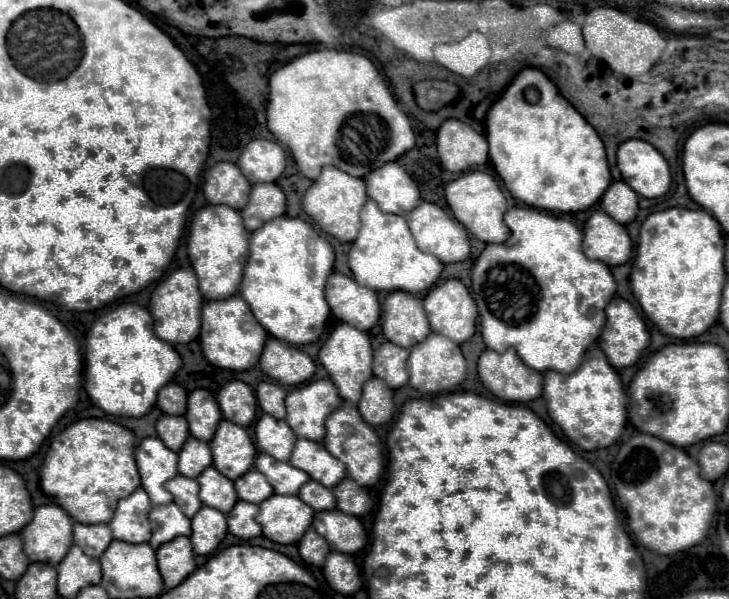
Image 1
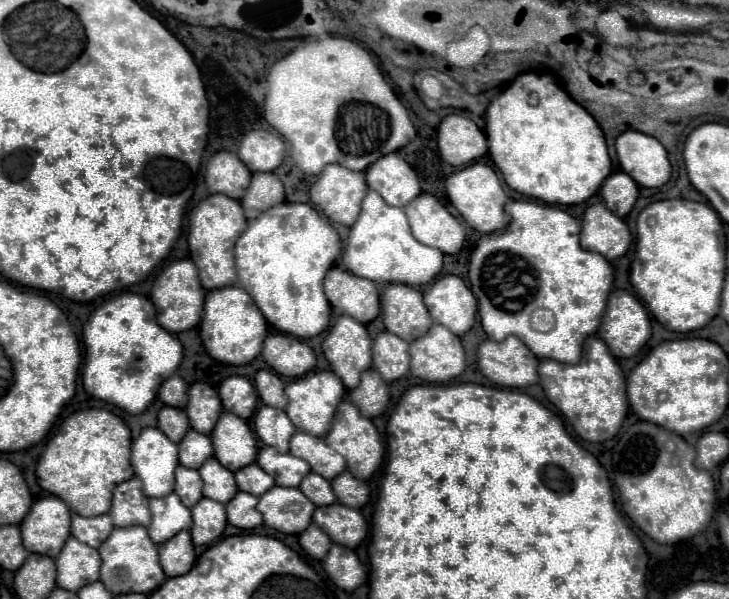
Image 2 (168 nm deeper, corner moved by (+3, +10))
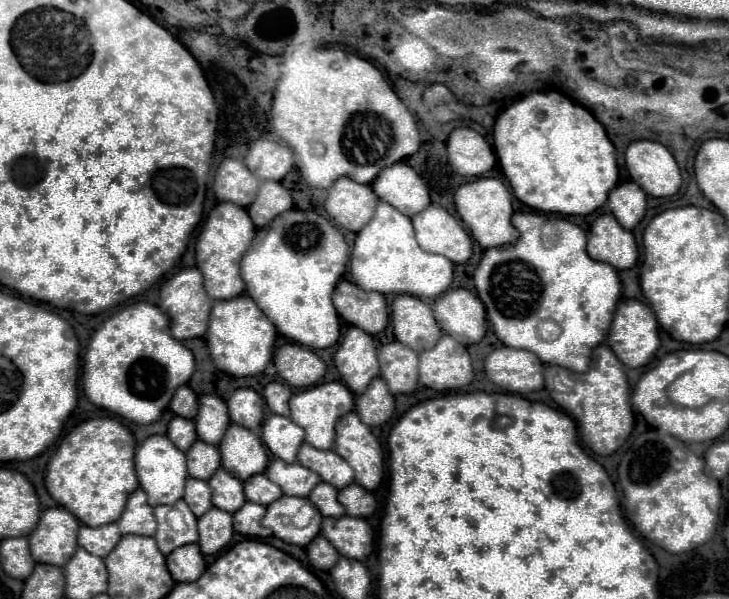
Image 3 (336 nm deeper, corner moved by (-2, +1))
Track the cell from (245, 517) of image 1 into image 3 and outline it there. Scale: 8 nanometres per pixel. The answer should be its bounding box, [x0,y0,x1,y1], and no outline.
[233,502,271,536]

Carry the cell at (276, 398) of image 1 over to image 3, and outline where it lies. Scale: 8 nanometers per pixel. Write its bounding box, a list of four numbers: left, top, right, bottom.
[263,382,291,416]

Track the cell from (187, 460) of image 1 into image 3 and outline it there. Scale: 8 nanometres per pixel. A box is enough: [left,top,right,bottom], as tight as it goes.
[187,440,221,480]

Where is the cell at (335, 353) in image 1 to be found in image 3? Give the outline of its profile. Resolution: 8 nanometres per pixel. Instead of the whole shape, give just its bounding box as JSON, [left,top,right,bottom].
[333,326,379,394]

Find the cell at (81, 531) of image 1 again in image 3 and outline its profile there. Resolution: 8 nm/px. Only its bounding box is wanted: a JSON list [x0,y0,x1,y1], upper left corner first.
[79,524,121,558]

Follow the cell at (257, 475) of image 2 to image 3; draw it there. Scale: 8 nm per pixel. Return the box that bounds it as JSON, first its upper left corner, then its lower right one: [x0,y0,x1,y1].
[243,474,283,506]

